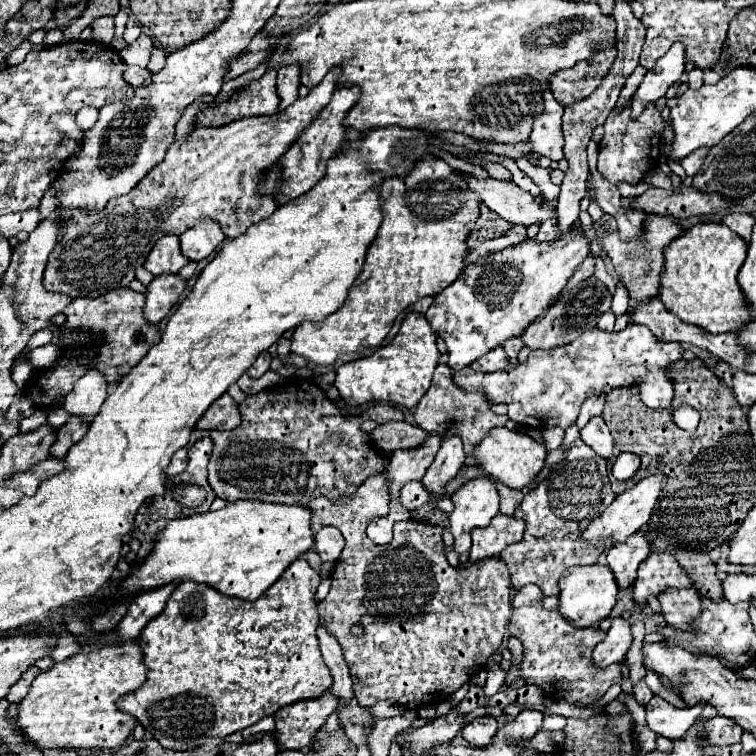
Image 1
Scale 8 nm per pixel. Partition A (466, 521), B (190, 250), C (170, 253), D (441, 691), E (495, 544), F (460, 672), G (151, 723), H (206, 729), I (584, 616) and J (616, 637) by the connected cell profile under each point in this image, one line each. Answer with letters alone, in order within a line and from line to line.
A
B
C
D F
E
G H
I
J

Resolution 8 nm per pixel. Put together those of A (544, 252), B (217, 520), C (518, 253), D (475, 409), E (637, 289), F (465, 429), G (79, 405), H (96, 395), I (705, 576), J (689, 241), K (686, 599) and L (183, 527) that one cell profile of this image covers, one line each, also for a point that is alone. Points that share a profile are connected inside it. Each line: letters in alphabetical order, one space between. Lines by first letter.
A C
B L
D F
E
G H
I
J
K

